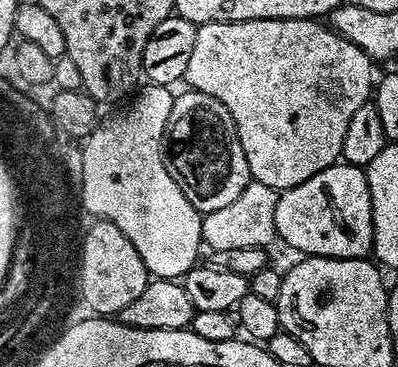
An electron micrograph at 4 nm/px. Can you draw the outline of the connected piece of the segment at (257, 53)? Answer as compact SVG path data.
M253 18L243 22L203 22L188 60L185 85L216 96L232 112L253 181L279 192L304 184L342 158L344 138L356 110L369 103L376 73L372 60L352 40L313 18Z

